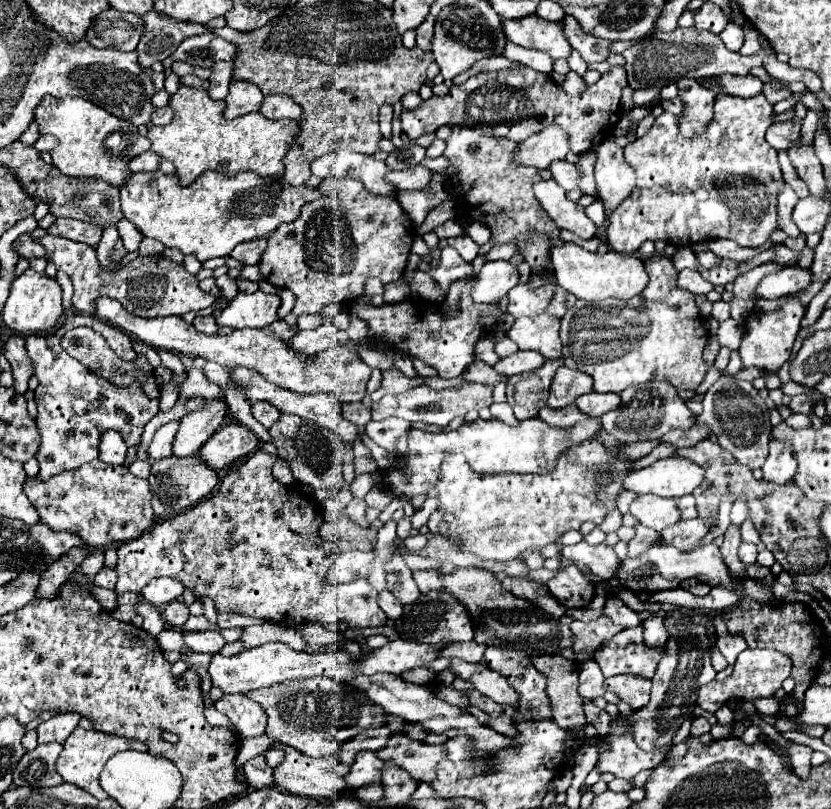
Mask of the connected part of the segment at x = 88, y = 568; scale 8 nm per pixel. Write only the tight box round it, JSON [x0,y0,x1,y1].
[78,549,104,577]

